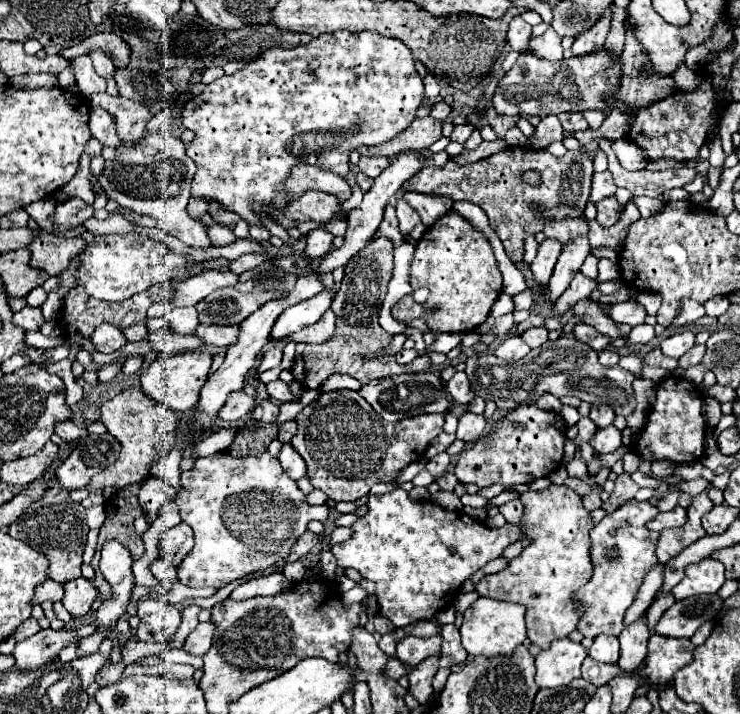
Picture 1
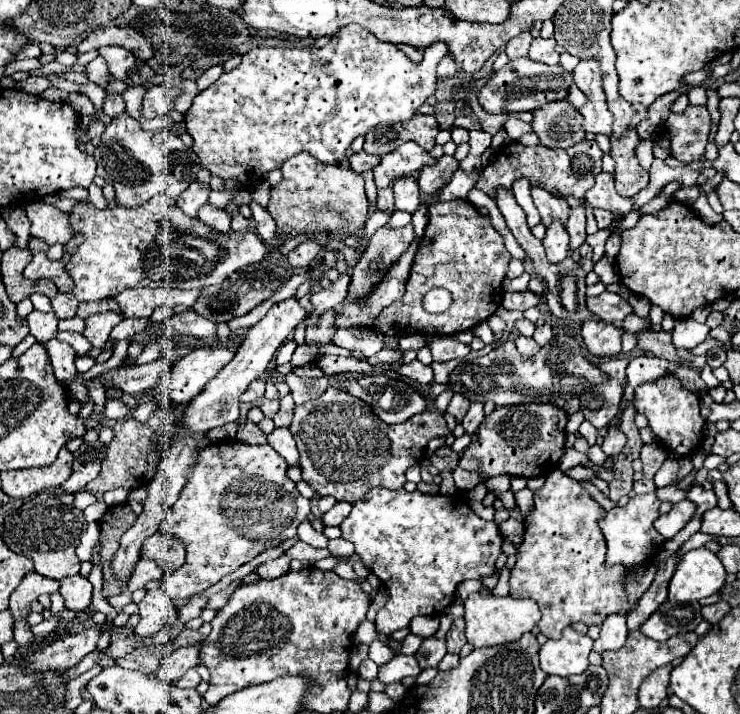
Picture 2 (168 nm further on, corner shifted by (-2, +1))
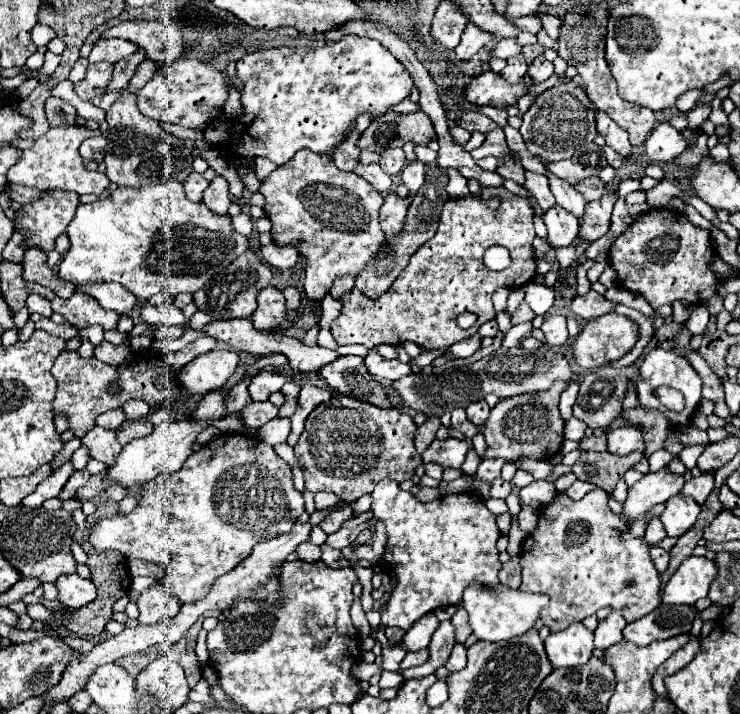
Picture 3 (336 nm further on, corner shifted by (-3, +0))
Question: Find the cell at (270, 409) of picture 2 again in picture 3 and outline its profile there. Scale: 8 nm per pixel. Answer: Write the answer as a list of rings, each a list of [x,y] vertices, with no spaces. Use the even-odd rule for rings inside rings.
[[[270,401],[252,402],[240,411],[242,429],[260,429],[278,415],[278,407]]]

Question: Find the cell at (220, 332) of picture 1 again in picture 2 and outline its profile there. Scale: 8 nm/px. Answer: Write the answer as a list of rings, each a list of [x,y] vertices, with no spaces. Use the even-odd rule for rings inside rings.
[[[187,310],[181,314],[171,314],[165,320],[165,324],[169,324],[179,334],[187,334],[187,336],[195,336],[195,338],[205,338],[205,336],[211,336],[217,332],[215,322],[195,314],[193,310]]]

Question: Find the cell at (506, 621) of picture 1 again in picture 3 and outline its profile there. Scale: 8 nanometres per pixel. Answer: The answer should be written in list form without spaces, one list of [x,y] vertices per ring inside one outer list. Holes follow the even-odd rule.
[[[504,585],[496,589],[474,589],[468,587],[464,591],[464,609],[468,611],[468,623],[472,627],[472,633],[480,641],[508,641],[516,635],[524,635],[528,629],[534,627],[540,609],[548,605],[548,595],[540,593],[522,593],[520,589],[506,589]]]

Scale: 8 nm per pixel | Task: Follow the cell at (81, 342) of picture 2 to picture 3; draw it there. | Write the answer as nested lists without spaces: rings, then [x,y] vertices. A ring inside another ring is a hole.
[[[88,327],[78,333],[80,341],[90,341],[92,345],[100,345],[104,341],[104,329],[102,327]]]

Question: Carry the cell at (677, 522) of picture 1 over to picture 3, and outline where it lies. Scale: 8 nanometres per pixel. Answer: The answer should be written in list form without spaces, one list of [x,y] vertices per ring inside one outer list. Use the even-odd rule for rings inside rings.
[[[674,495],[666,501],[666,509],[660,515],[660,519],[670,537],[680,537],[696,523],[698,513],[700,513],[700,505],[692,497]]]

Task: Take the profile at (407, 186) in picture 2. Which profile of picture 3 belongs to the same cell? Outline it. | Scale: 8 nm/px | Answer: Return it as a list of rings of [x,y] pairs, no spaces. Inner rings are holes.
[[[412,161],[404,167],[404,171],[400,173],[400,181],[408,187],[408,191],[414,195],[422,183],[424,183],[424,163],[420,161]]]

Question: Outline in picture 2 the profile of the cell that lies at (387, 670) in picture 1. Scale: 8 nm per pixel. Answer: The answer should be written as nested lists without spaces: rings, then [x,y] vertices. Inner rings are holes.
[[[395,656],[387,666],[381,666],[377,678],[380,682],[388,685],[400,682],[405,676],[419,676],[421,666],[415,660],[415,656]]]

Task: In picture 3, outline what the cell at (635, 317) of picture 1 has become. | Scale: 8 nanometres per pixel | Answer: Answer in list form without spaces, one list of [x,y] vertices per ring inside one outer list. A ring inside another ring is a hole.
[[[588,291],[586,295],[580,295],[572,301],[572,313],[582,319],[602,317],[606,313],[612,313],[614,307],[616,305],[612,301],[608,301],[604,295],[596,293],[596,291]]]

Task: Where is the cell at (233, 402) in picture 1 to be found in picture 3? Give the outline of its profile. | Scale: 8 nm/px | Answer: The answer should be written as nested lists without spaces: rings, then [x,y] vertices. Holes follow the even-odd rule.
[[[260,371],[248,385],[250,397],[254,401],[266,401],[274,391],[280,391],[282,385],[286,383],[284,375],[278,373],[268,373],[268,371]]]

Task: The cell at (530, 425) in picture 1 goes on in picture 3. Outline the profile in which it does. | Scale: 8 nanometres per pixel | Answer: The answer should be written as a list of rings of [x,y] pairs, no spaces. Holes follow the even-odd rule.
[[[556,381],[546,393],[518,395],[500,401],[490,411],[490,417],[482,427],[482,435],[486,437],[486,451],[482,459],[504,459],[506,463],[514,463],[524,457],[536,461],[552,459],[564,441],[564,419],[558,411],[558,399],[564,387],[564,381]]]

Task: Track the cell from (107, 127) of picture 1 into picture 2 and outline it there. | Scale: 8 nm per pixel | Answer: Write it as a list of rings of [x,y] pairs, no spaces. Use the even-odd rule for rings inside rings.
[[[107,92],[105,94],[105,100],[103,100],[103,112],[107,114],[107,116],[111,116],[111,118],[115,118],[119,112],[123,112],[125,110],[125,102],[123,102],[123,98],[121,98],[121,94],[111,94],[111,92]]]

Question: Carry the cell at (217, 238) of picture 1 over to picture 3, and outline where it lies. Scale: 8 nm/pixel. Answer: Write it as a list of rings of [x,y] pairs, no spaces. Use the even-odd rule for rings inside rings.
[[[216,177],[210,187],[204,191],[204,205],[208,205],[208,209],[212,209],[212,213],[218,215],[228,215],[228,207],[232,203],[232,195],[228,191],[228,181],[224,177]]]

